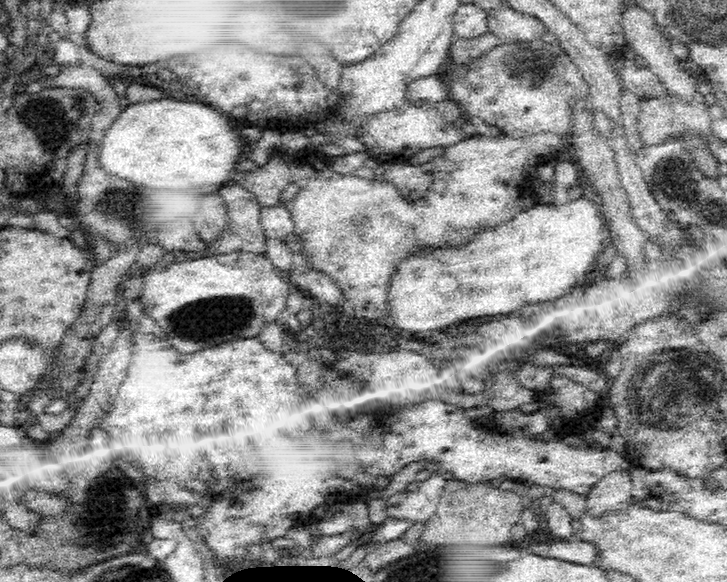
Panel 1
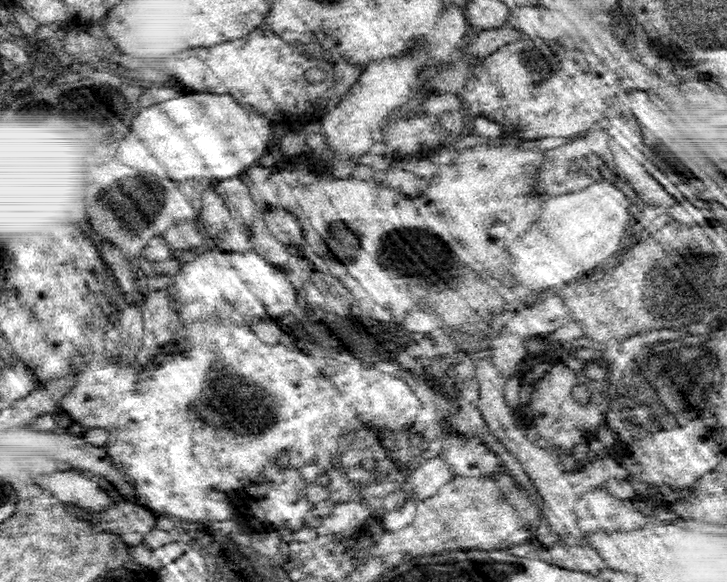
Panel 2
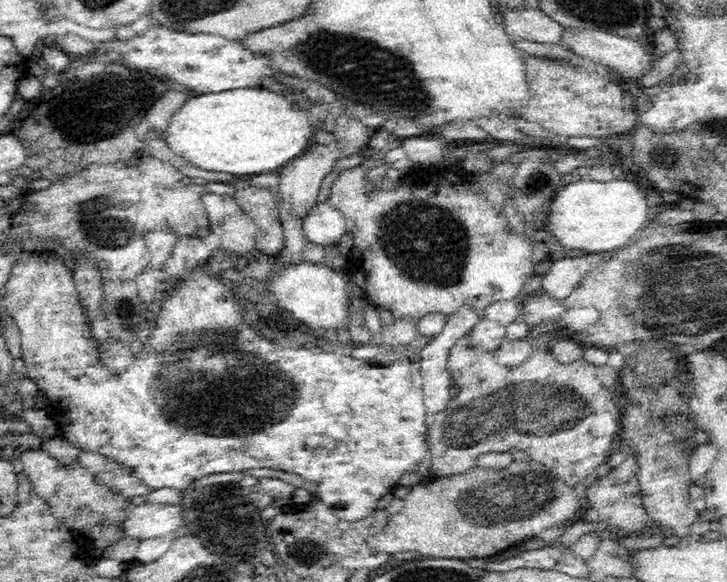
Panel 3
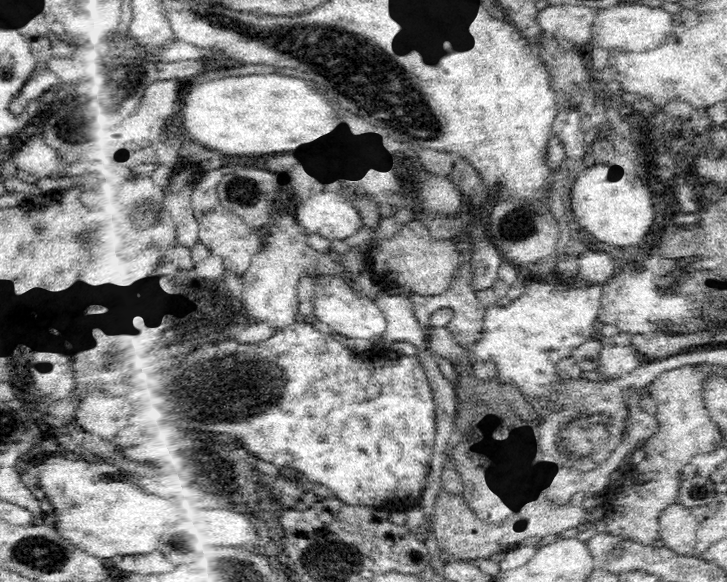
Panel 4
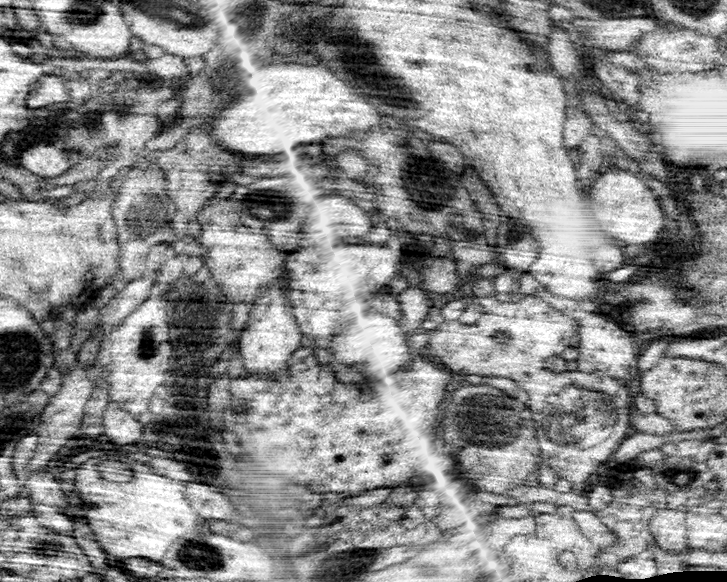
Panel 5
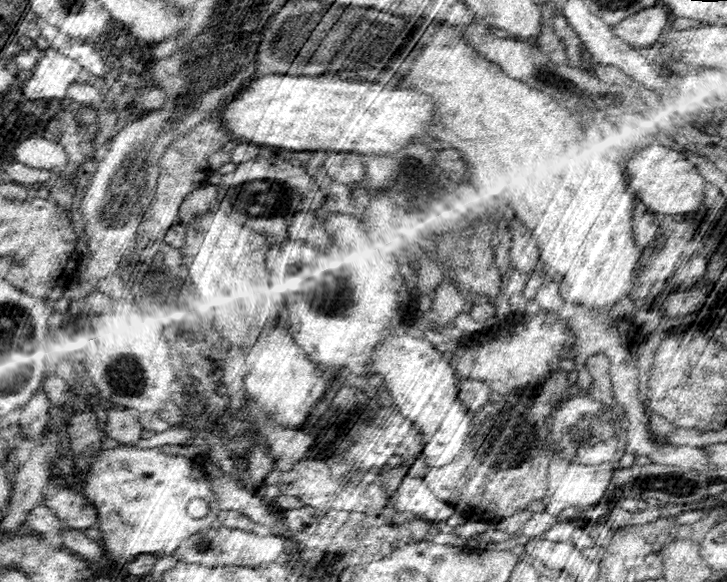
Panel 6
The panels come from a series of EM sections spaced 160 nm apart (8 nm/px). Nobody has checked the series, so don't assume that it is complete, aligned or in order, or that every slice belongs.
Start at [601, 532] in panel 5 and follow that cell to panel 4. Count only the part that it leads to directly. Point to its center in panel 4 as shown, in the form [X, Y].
[622, 555]

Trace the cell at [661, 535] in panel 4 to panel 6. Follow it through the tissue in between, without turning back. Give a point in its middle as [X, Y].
[684, 569]

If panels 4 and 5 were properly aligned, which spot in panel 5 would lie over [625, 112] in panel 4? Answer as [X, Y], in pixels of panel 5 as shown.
[634, 129]

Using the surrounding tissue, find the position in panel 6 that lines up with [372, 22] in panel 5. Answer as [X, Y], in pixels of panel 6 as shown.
[386, 43]

